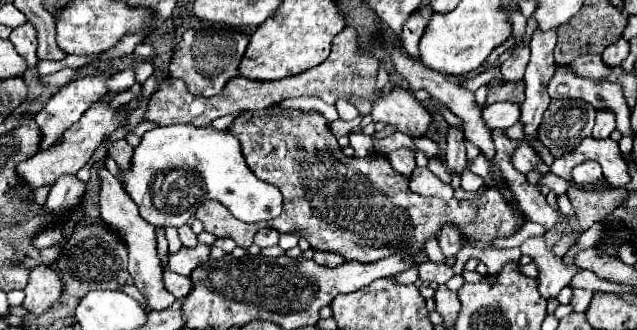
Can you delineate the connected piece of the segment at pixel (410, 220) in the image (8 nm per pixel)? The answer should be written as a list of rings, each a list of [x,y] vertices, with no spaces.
[[[273,105],[269,109],[253,111],[253,113],[241,113],[235,117],[231,131],[243,149],[243,157],[249,165],[249,169],[261,179],[271,185],[275,185],[283,193],[283,213],[281,217],[275,217],[271,221],[263,223],[243,223],[235,219],[221,203],[207,201],[197,209],[197,219],[203,221],[205,231],[213,233],[215,237],[231,237],[239,247],[251,247],[253,235],[261,227],[273,227],[279,233],[293,233],[297,237],[305,237],[315,251],[329,251],[329,253],[341,253],[345,261],[357,261],[357,263],[373,263],[385,257],[391,257],[393,253],[421,253],[427,239],[437,237],[445,225],[453,225],[459,229],[459,233],[469,241],[469,245],[477,249],[493,249],[495,239],[505,239],[525,223],[525,219],[519,215],[517,209],[505,203],[503,195],[489,187],[483,193],[479,193],[473,201],[441,201],[437,197],[421,197],[419,193],[413,193],[409,189],[409,179],[401,173],[397,173],[385,155],[371,153],[363,159],[359,157],[345,157],[337,137],[329,129],[327,119],[317,111],[301,111],[301,109],[281,109],[279,105]]]

